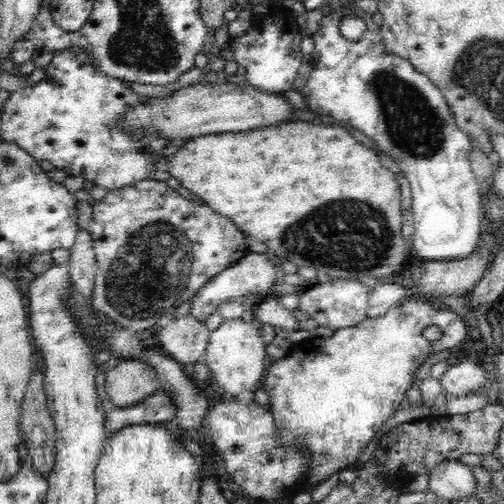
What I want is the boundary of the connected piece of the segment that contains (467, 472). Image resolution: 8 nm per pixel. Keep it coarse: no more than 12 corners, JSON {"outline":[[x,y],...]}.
{"outline":[[444,461],[430,472],[428,490],[444,501],[476,491],[472,466]]}

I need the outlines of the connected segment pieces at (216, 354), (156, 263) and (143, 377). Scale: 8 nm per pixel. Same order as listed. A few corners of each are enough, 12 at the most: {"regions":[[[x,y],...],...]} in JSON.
{"regions":[[[241,318],[210,332],[204,362],[229,402],[251,403],[270,359]],[[164,181],[109,190],[86,230],[94,311],[160,327],[250,252]],[[126,360],[107,369],[113,406],[142,403],[160,390],[148,365]]]}

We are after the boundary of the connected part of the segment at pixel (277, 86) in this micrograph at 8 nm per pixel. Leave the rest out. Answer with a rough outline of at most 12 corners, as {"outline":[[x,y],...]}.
{"outline":[[279,2],[219,58],[263,92],[292,90],[303,33]]}

